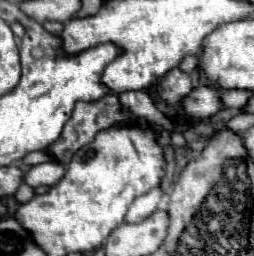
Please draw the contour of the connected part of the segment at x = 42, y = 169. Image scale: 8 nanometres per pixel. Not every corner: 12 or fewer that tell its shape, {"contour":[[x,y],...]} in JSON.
{"contour":[[50,162],[32,166],[24,182],[34,189],[52,187]]}

